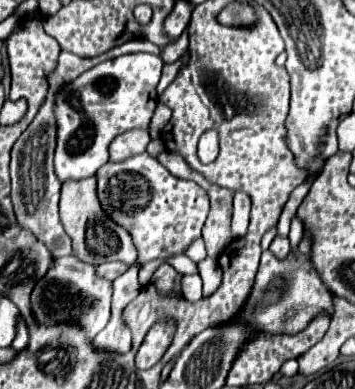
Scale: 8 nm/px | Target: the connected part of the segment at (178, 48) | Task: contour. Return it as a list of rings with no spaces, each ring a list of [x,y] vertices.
[[[187,29],[184,30],[184,34],[182,34],[178,40],[174,40],[174,42],[170,42],[168,46],[162,48],[162,60],[164,60],[164,62],[176,62],[186,50],[188,50]]]

